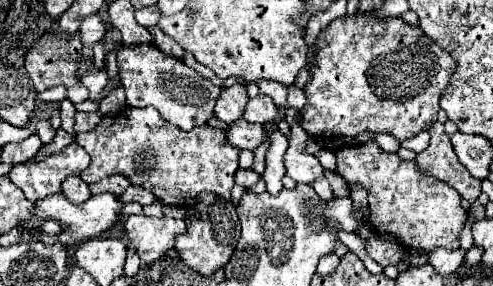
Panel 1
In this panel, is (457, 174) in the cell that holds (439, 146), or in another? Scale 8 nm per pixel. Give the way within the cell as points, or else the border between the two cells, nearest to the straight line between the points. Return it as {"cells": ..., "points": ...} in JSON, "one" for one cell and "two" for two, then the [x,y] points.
{"cells":"one","points":[[441,162]]}

